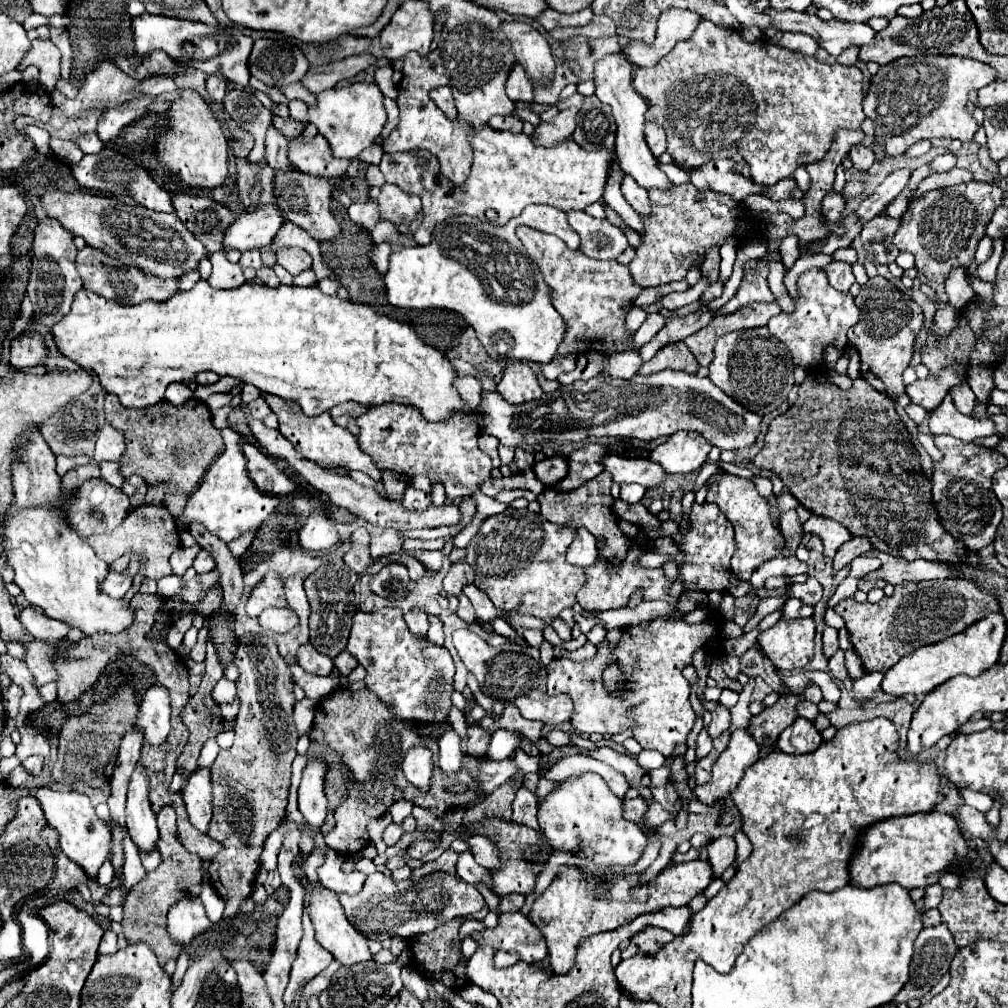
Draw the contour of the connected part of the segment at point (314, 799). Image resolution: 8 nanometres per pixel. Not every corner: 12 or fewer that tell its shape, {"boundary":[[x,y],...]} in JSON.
{"boundary":[[308,762],[298,810],[320,830],[326,820],[324,764]]}

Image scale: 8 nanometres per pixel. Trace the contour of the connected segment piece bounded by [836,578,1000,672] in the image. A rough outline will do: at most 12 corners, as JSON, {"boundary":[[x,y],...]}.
{"boundary":[[964,578],[840,600],[866,672],[950,638],[998,598]]}

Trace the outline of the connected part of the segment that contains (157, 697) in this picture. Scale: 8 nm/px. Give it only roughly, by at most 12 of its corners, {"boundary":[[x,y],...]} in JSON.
{"boundary":[[154,684],[140,702],[136,726],[146,744],[170,732],[170,698]]}

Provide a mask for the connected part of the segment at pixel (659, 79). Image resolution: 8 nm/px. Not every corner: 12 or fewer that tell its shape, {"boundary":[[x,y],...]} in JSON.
{"boundary":[[708,20],[638,68],[686,172],[756,184],[860,128],[864,72]]}

